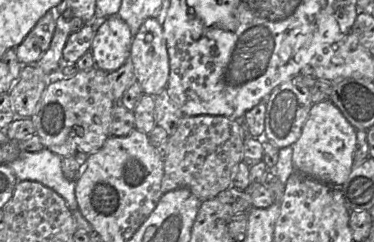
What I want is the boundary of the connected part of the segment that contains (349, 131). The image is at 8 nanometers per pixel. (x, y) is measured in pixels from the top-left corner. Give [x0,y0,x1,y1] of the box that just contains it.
[292,99,357,187]

